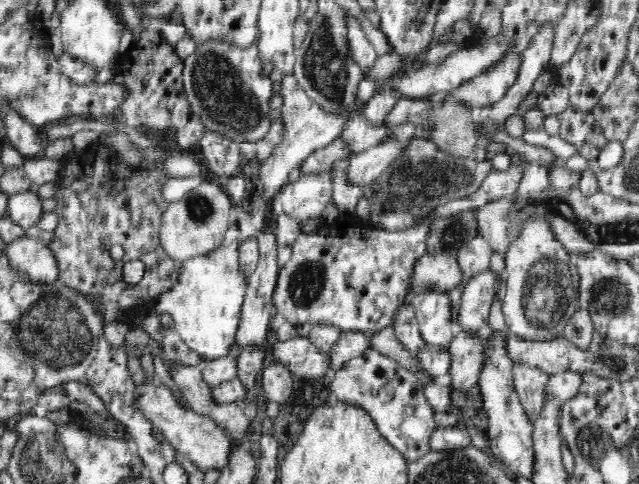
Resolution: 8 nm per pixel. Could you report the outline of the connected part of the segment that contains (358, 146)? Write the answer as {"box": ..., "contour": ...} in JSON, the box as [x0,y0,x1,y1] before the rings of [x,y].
{"box":[340,112,393,154],"contour":[[[358,112],[348,117],[347,126],[344,127],[343,135],[340,137],[346,140],[350,153],[357,154],[369,147],[379,145],[393,135],[393,130],[388,125],[372,127],[364,119],[364,114]]]}

